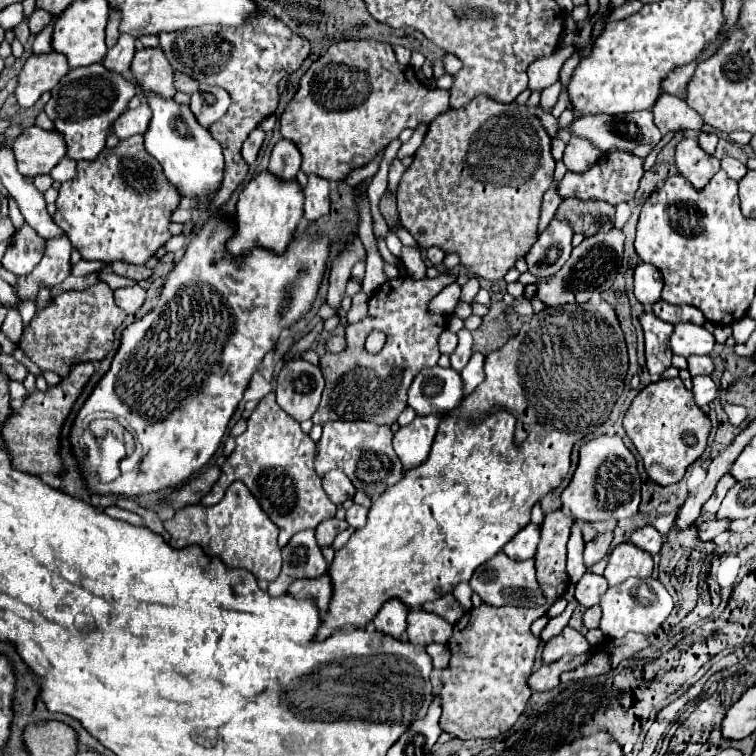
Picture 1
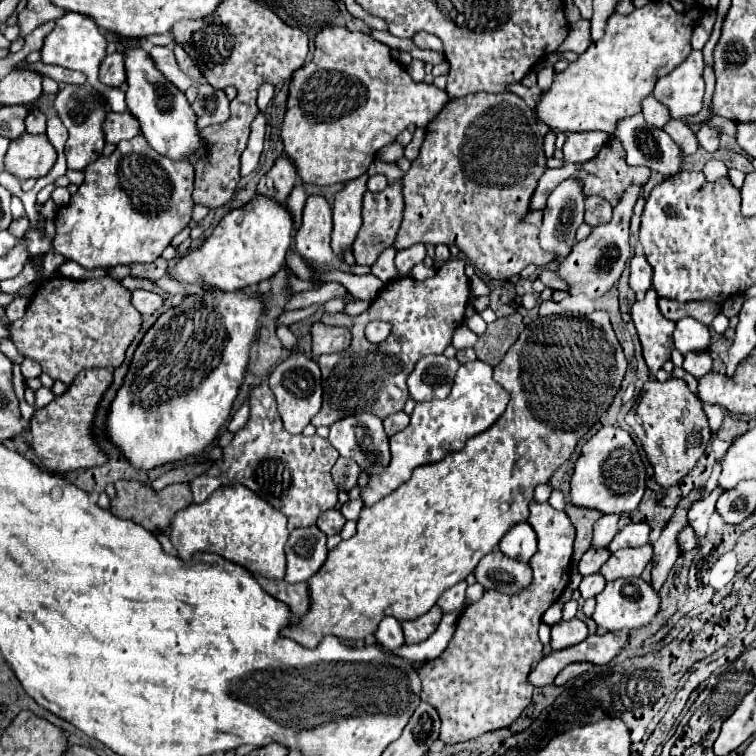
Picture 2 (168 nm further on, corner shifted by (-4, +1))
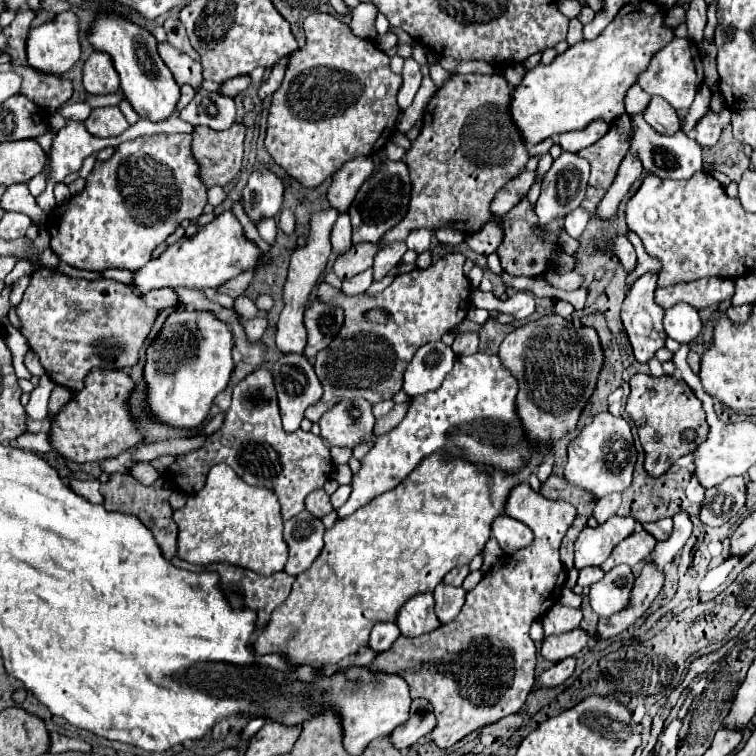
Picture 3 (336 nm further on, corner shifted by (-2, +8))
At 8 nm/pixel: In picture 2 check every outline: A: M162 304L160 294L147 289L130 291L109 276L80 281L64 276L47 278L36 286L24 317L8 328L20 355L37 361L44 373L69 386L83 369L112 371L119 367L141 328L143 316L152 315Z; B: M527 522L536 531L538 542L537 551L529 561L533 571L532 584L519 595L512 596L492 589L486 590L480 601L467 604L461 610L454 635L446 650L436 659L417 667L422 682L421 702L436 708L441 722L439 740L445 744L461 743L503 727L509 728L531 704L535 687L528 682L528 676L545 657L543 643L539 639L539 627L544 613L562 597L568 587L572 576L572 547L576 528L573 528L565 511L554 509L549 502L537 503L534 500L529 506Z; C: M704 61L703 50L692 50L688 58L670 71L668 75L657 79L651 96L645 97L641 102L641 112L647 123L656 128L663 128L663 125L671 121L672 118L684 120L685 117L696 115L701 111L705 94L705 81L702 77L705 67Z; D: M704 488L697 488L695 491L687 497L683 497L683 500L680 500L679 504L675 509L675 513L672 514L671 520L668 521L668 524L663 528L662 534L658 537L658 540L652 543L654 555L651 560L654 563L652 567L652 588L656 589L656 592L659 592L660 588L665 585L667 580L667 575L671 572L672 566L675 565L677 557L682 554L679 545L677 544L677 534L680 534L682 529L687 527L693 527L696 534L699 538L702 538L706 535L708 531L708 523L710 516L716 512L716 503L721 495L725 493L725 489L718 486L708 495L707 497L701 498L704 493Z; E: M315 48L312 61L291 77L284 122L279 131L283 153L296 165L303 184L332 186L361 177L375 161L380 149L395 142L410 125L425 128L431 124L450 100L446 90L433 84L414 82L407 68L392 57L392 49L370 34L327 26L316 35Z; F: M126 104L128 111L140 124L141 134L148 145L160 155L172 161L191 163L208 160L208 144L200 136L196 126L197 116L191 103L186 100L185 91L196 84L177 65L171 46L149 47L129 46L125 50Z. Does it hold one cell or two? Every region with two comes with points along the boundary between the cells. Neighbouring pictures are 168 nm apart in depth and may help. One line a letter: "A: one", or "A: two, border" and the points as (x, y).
A: two, border (131, 291), (130, 302), (143, 315)
B: one
C: two, border (651, 96), (653, 95), (662, 103), (673, 117)
D: two, border (701, 498), (687, 510), (687, 523), (689, 526)
E: one
F: two, border (148, 49), (147, 51), (153, 64), (166, 78), (184, 92)

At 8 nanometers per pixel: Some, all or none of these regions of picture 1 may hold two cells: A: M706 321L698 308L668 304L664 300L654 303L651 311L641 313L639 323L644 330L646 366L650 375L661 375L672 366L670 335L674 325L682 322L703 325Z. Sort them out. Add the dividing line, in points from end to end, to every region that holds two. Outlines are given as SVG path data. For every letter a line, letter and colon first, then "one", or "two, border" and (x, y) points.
A: two, border (652, 310), (657, 317), (673, 325)

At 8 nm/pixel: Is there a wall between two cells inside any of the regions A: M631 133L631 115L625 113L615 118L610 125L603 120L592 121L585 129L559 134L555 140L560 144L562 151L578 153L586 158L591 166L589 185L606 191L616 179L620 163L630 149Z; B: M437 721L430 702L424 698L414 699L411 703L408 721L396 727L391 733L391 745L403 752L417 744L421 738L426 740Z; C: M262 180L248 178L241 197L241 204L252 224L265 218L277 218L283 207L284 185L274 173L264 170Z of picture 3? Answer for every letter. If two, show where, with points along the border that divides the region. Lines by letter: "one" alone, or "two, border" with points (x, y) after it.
A: two, border (609, 125), (605, 133), (596, 141), (576, 152)
B: one
C: one

